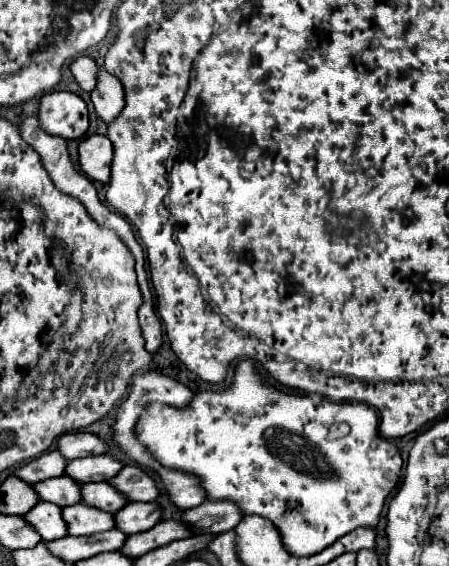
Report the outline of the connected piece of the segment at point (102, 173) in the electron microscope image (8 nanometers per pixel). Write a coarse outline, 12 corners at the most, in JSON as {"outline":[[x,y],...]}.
{"outline":[[82,140],[80,166],[88,178],[108,184],[112,142]]}

